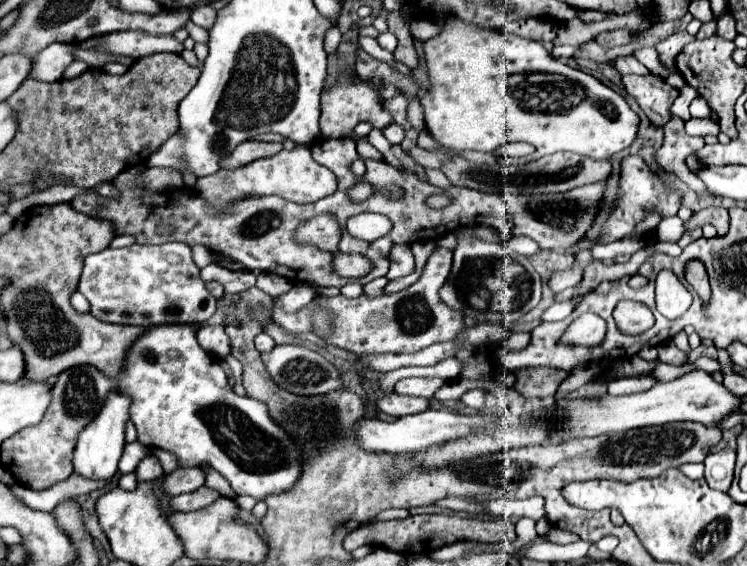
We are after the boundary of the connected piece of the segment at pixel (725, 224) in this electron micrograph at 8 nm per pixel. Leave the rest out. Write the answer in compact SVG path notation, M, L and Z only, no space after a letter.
M709 206L697 214L691 216L689 222L685 222L685 228L695 228L695 226L703 226L703 224L713 224L717 228L717 234L723 236L729 228L729 212L725 208L719 206Z

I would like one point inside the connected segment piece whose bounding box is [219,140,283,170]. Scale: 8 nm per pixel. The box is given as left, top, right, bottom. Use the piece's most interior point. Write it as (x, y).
(245, 153)

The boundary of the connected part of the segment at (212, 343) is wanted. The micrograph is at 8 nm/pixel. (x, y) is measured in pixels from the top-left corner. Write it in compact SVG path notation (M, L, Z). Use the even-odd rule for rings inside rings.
M201 326L197 330L199 344L213 356L223 358L229 354L229 338L223 326Z

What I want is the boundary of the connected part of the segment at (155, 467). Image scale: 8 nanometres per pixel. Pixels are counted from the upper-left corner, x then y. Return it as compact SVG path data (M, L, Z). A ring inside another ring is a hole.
M145 456L135 468L135 474L137 474L137 482L153 482L163 476L163 466L155 456Z

